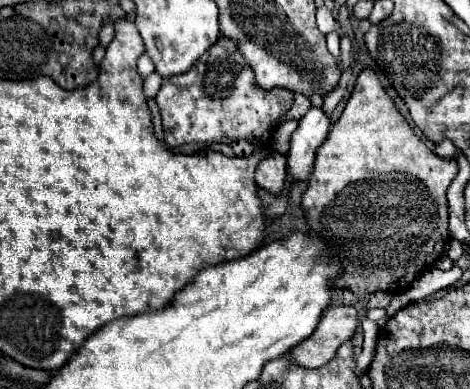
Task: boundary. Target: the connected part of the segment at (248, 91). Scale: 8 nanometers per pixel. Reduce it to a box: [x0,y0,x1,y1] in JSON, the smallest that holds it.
[155,37,293,149]

